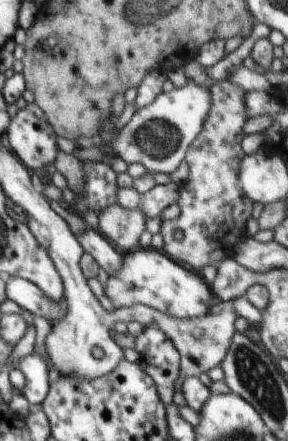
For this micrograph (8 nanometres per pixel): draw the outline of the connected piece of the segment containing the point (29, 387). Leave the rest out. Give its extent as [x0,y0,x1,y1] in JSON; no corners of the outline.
[16,353,50,406]

